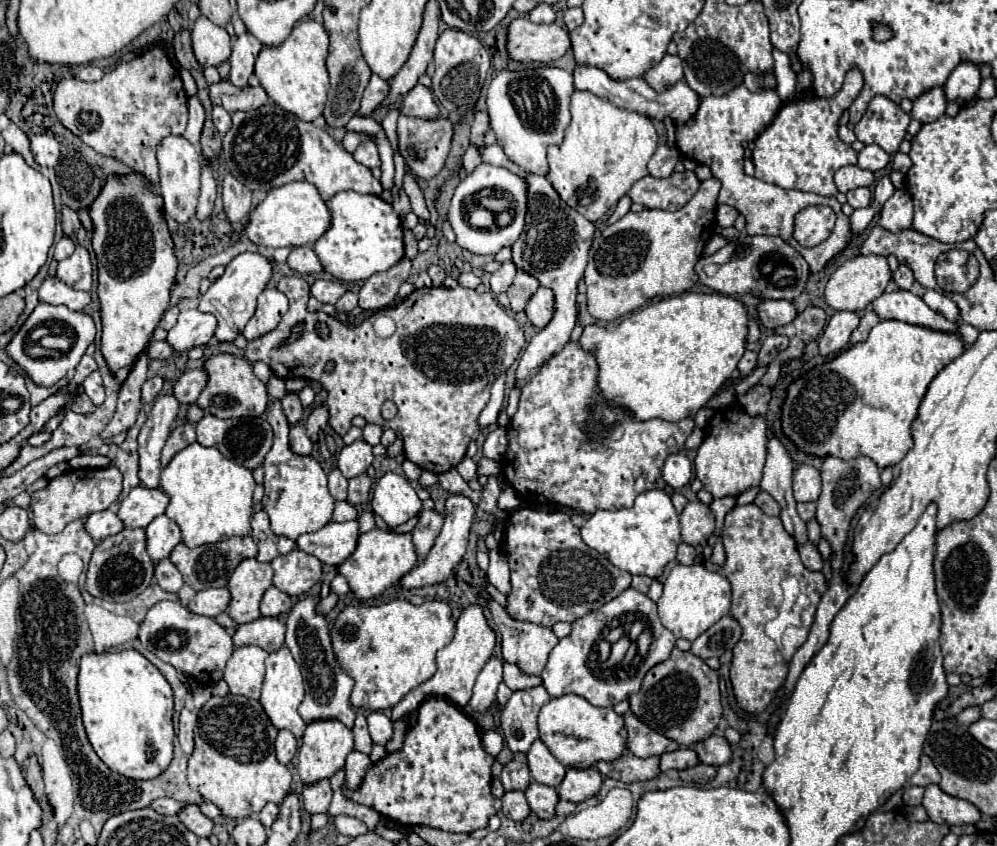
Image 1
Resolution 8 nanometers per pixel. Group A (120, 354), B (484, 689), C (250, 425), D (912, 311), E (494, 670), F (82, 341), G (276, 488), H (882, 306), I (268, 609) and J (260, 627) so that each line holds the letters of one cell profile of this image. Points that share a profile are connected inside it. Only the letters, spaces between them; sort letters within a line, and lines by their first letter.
A
B E
C
D H
F
G
I
J

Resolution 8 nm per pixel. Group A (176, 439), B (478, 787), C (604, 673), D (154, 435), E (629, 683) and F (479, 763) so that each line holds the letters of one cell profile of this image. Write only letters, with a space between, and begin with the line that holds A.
A
B F
C E
D

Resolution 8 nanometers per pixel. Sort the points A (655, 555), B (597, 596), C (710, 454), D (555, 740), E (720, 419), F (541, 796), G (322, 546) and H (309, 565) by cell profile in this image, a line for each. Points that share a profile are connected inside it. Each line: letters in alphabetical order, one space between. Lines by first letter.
A
B
C E
D
F
G
H

